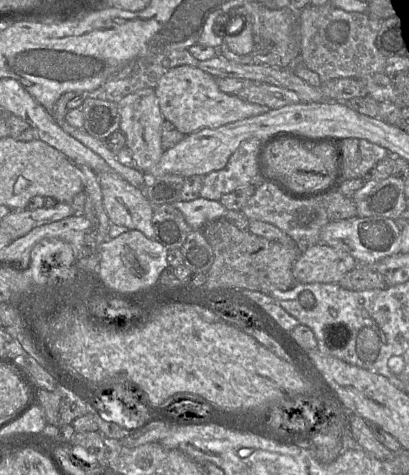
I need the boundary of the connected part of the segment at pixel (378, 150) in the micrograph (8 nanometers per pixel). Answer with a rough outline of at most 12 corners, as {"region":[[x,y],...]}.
{"region":[[364,139],[338,143],[341,179],[365,178],[390,152]]}

